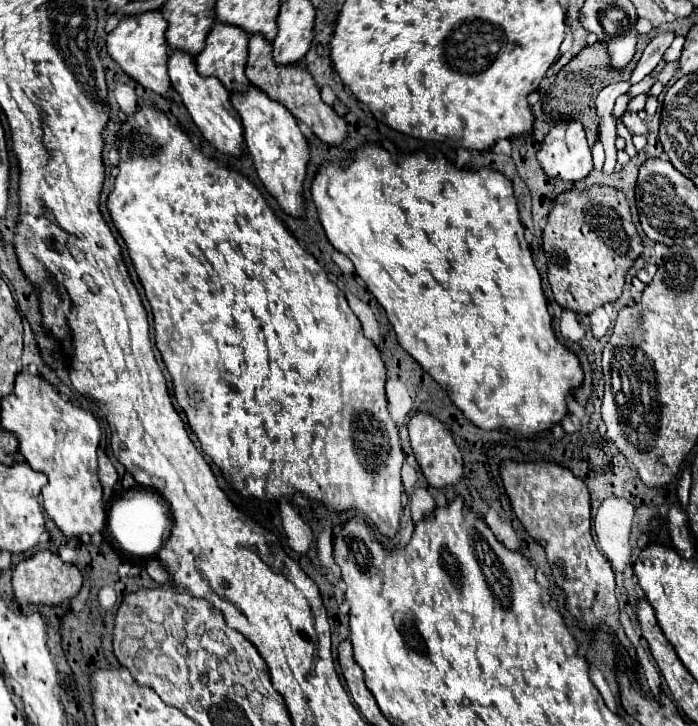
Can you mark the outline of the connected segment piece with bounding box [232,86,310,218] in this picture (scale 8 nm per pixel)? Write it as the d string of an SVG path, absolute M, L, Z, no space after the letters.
M250 86L246 94L232 94L232 104L242 118L244 140L264 188L276 198L282 212L294 218L302 218L306 212L302 184L306 178L306 166L310 162L310 150L304 134L296 124L296 118L254 86Z

